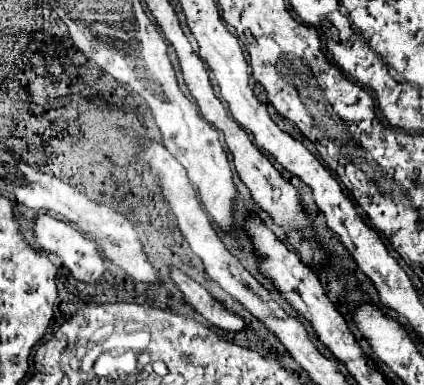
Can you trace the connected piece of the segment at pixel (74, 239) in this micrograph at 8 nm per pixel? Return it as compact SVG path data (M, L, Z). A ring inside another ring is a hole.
M36 215L34 217L34 239L36 243L58 255L64 263L66 269L70 269L70 273L78 279L78 281L86 281L86 283L92 283L96 279L102 277L102 273L106 271L104 263L102 263L102 255L98 253L98 247L92 239L88 239L86 235L82 235L74 225L66 223L66 221L60 221L60 219L54 219L50 215Z

